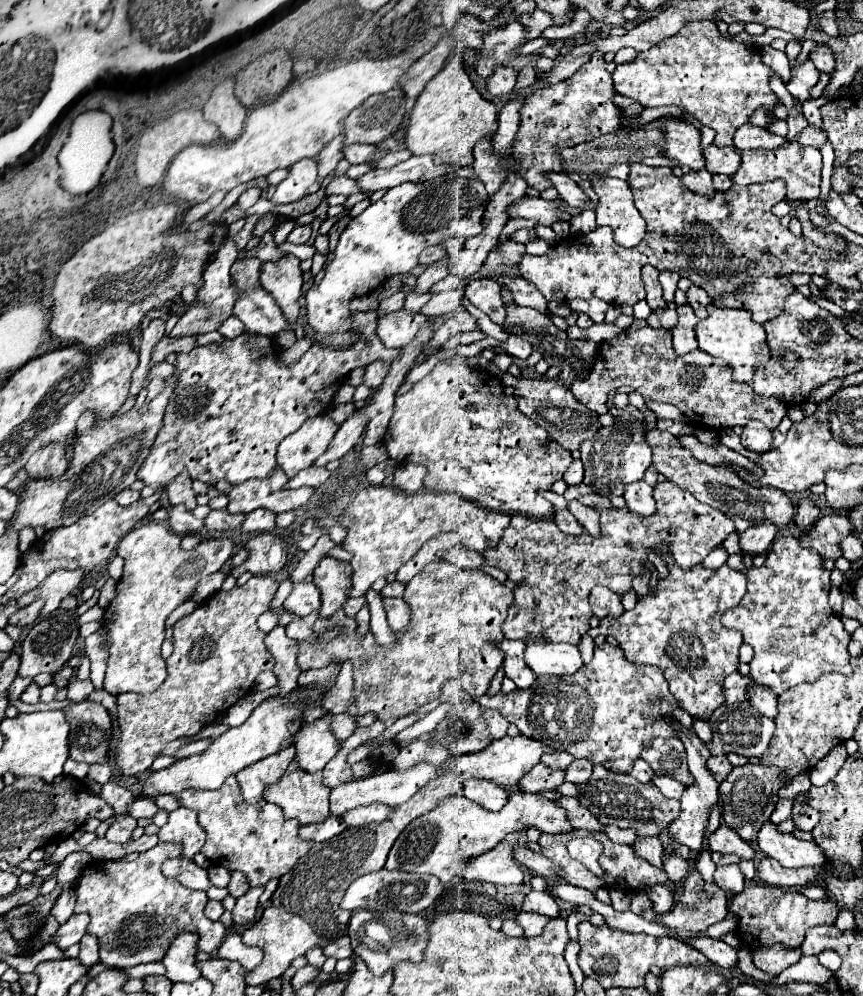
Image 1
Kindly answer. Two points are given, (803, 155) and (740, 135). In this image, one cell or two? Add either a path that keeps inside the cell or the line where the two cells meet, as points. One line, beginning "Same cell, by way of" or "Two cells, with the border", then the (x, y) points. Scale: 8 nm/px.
Two cells, with the border (740, 151), (748, 149), (779, 149), (780, 147), (786, 146), (788, 144), (788, 141)

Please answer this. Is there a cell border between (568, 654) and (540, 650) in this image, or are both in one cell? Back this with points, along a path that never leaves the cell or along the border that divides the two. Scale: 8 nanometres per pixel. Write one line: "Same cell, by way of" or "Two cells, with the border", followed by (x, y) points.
Same cell, by way of (567, 655)

